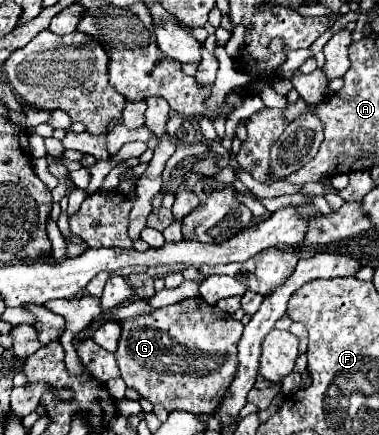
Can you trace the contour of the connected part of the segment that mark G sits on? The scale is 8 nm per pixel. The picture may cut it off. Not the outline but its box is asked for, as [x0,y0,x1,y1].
[115,298,243,414]

